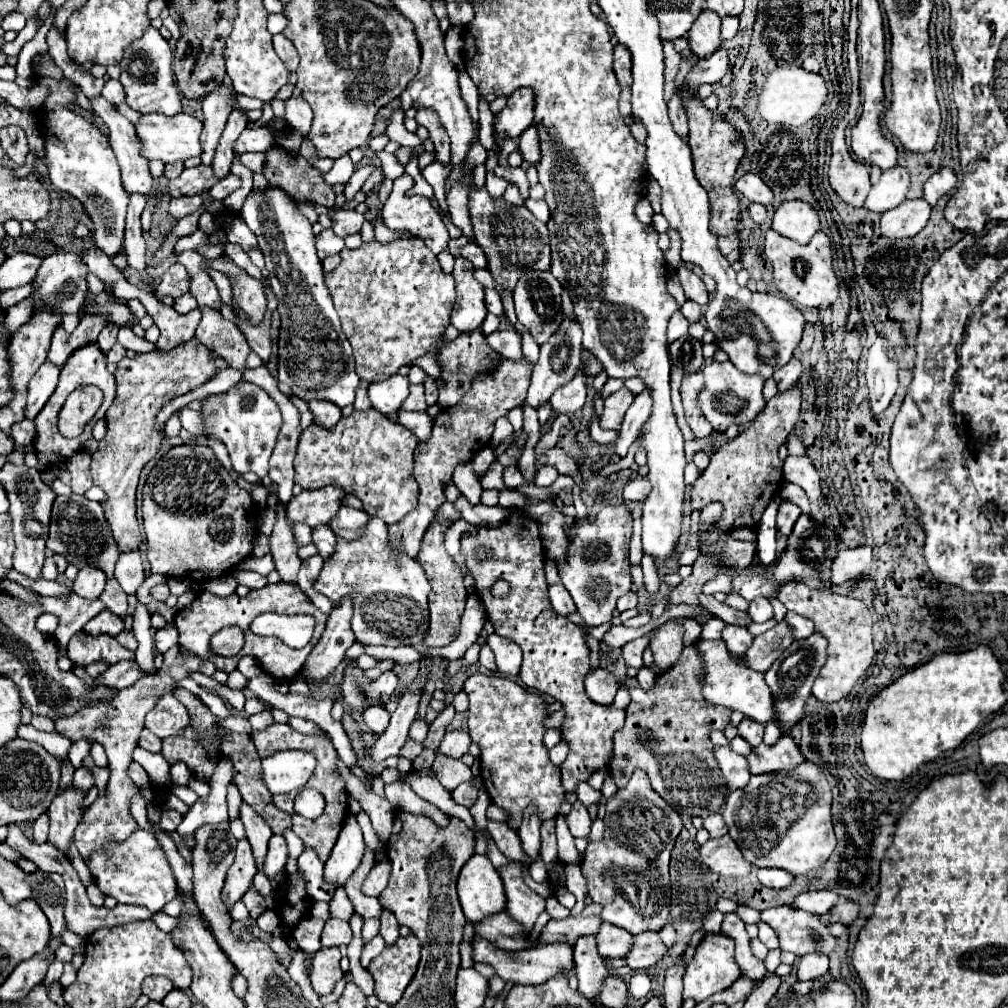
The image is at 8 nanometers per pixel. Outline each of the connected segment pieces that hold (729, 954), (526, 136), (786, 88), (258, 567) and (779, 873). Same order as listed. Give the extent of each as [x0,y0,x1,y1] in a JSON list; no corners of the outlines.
[[682,933,740,1003],[518,125,540,163],[758,67,828,125],[238,553,274,575],[758,869,794,889]]

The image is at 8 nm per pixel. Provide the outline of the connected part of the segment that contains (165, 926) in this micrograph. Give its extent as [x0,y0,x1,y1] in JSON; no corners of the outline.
[152,912,181,932]

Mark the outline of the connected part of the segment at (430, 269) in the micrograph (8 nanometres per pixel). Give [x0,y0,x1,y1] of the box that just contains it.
[324,235,454,381]

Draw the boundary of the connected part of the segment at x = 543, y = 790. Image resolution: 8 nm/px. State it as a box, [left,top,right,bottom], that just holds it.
[464,673,566,829]

